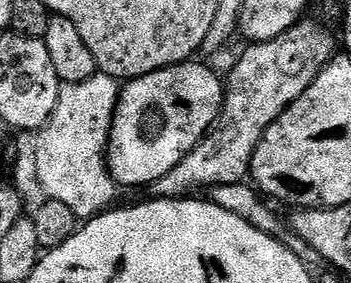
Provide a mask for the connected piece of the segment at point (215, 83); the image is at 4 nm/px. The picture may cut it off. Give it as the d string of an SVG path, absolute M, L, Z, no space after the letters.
M198 60L129 79L121 87L110 129L108 165L115 183L119 187L149 187L160 176L168 176L214 127L222 111L223 97L223 79L201 66Z

